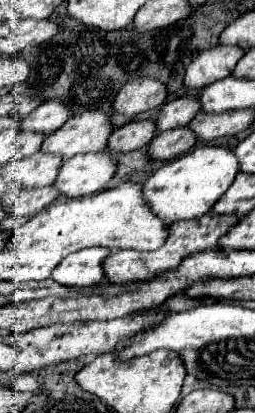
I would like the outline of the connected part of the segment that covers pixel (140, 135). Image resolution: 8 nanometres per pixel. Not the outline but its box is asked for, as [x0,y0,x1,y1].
[107,119,155,153]

